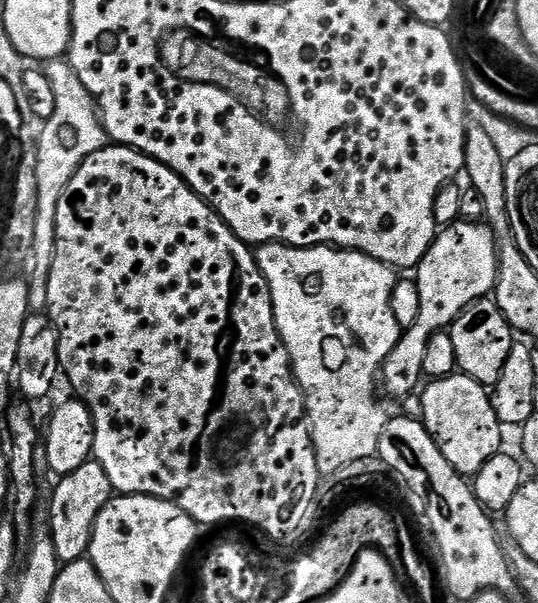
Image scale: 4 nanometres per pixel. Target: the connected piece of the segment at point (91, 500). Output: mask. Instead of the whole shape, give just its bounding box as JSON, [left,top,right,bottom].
[52,460,114,563]

